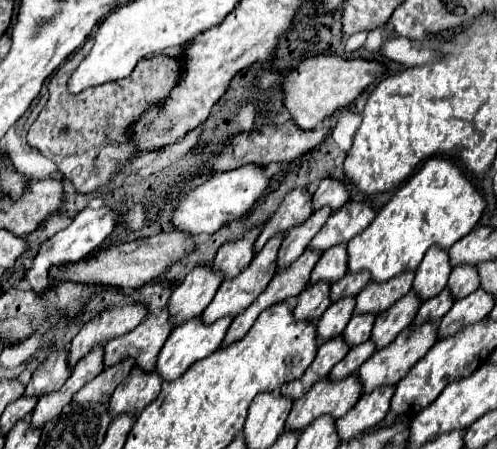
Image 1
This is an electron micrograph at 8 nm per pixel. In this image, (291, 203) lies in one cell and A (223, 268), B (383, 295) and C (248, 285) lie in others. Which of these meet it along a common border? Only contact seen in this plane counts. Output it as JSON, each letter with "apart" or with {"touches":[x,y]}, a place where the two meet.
{"A":{"touches":[254,242]},"B":"apart","C":{"touches":[270,239]}}

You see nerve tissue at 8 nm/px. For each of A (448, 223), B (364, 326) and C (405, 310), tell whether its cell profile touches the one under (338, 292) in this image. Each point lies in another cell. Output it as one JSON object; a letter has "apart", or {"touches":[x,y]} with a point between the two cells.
{"A":{"touches":[360,271]},"B":"apart","C":"apart"}

